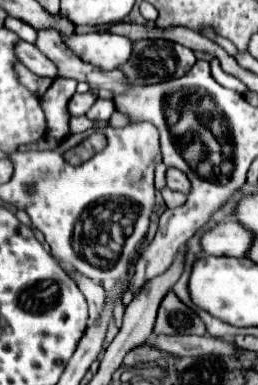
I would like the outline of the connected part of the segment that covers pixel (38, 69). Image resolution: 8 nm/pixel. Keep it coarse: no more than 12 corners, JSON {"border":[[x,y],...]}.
{"border":[[29,42],[17,46],[17,58],[37,76],[59,78],[55,64]]}

